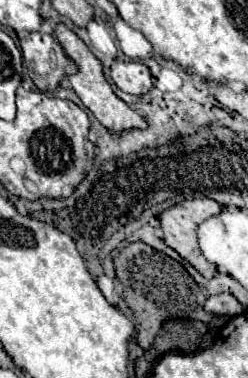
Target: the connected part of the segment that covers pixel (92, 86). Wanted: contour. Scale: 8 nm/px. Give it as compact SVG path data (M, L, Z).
M60 23L60 25L56 27L56 39L58 39L60 45L64 47L66 55L72 57L72 59L76 61L76 65L80 67L80 71L78 71L76 75L70 75L70 77L68 77L72 89L76 91L76 95L82 99L82 103L94 113L94 117L96 117L110 133L122 133L122 131L130 131L130 129L146 129L146 127L148 127L148 123L144 121L144 117L142 117L138 111L130 109L130 107L112 91L110 83L108 83L106 77L104 77L102 63L94 57L94 53L84 45L84 41L82 41L78 35L74 35L64 23Z

